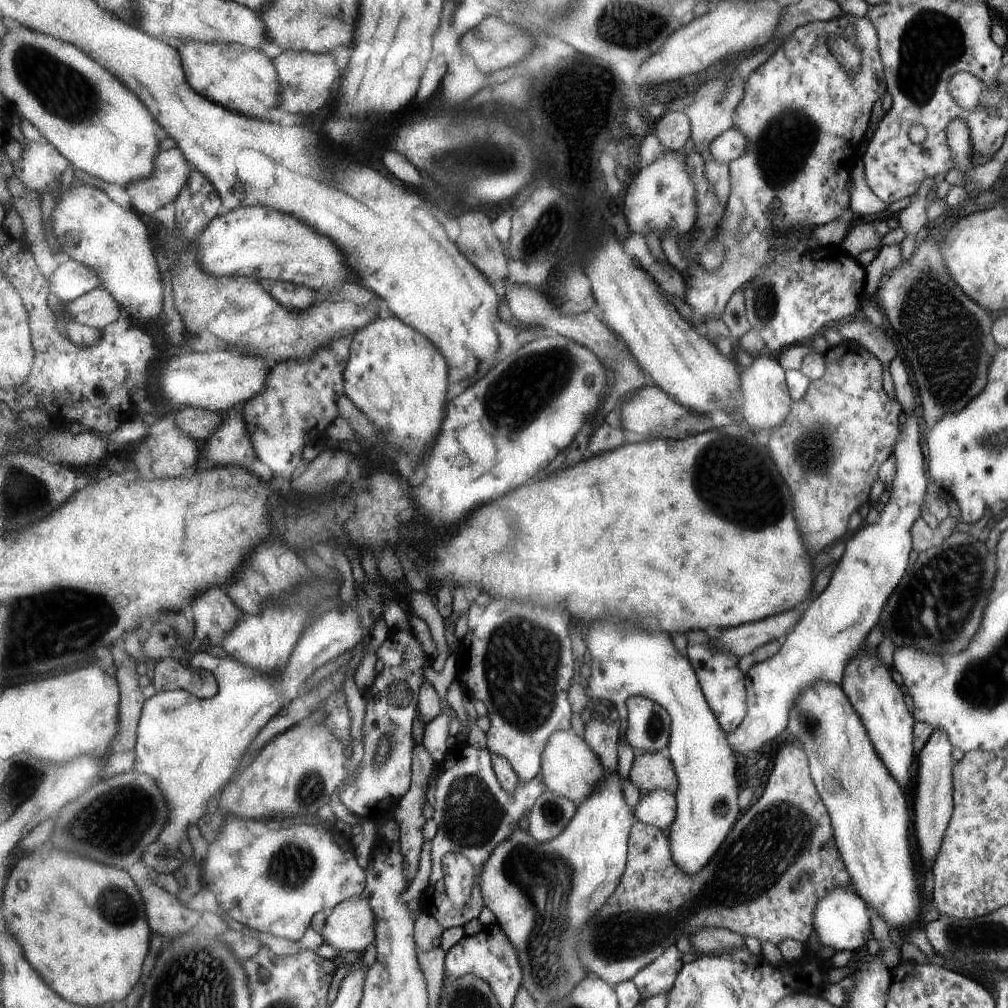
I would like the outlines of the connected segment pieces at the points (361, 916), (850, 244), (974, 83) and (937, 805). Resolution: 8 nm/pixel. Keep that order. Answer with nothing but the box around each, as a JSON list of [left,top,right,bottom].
[[320,894,376,953],[839,218,882,257],[948,70,985,111],[913,729,955,868]]

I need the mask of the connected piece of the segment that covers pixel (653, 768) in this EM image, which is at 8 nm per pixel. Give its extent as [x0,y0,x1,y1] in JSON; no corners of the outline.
[629,752,680,794]

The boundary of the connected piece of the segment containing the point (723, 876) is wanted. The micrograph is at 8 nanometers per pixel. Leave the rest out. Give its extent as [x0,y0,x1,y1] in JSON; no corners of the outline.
[577,744,852,987]

